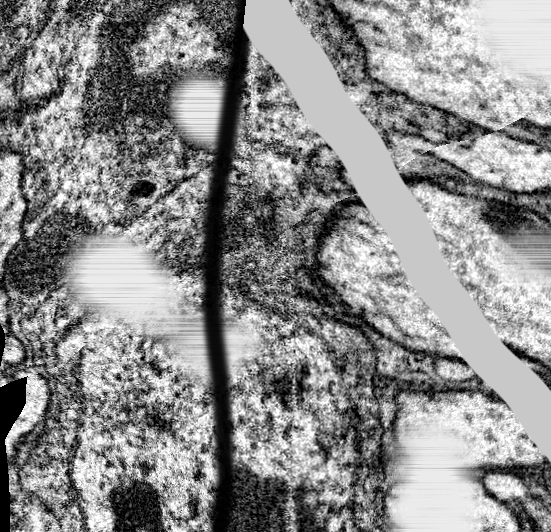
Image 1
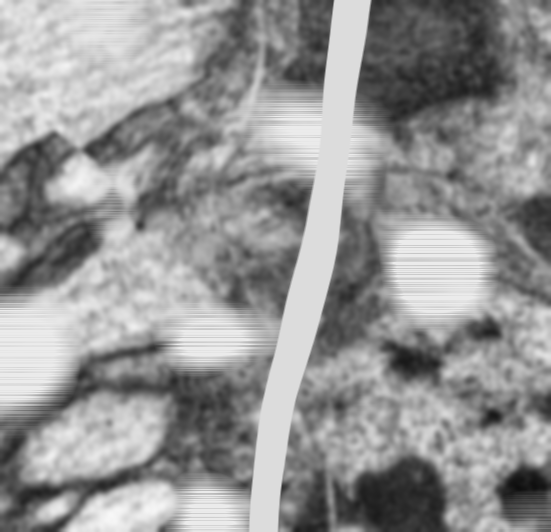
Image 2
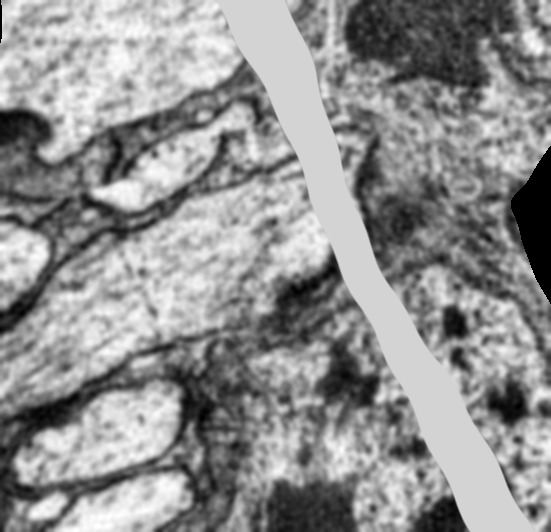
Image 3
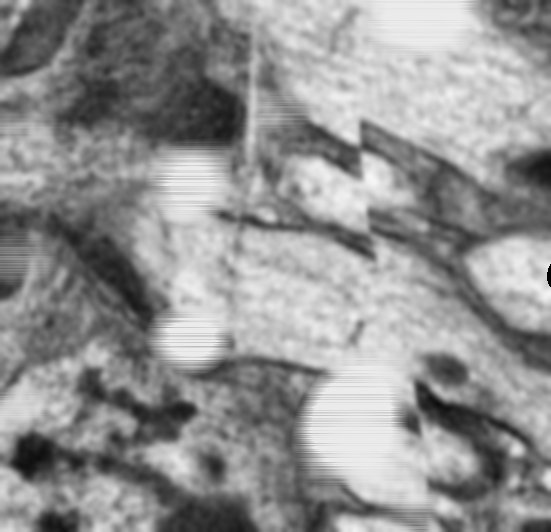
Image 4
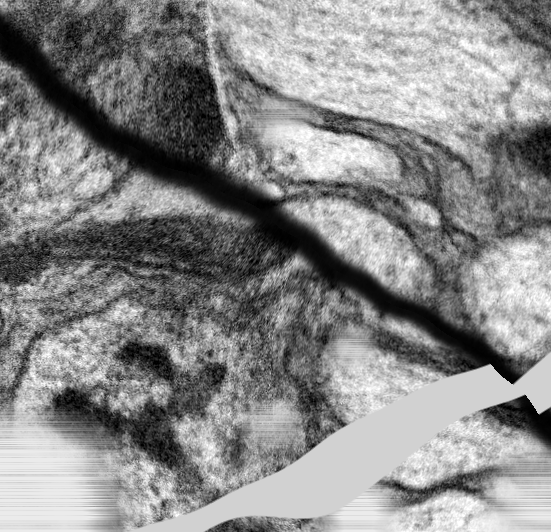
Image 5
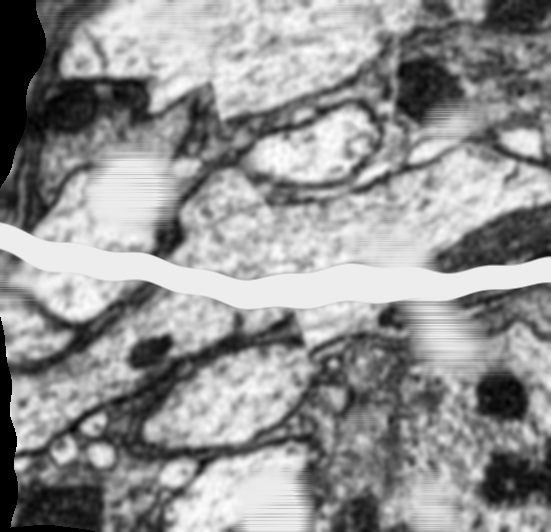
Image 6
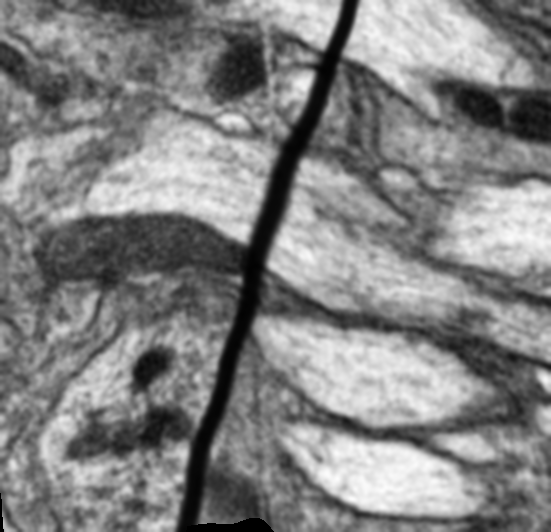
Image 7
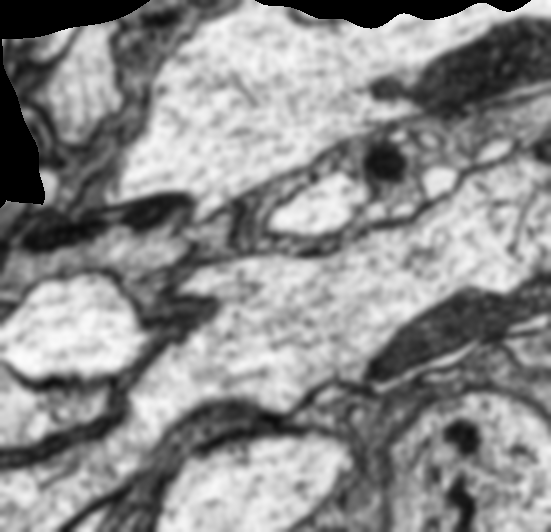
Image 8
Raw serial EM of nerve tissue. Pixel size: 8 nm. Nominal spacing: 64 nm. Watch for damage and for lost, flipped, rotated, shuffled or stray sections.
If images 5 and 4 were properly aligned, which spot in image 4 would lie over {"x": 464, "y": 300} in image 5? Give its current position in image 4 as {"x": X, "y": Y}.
{"x": 459, "y": 283}

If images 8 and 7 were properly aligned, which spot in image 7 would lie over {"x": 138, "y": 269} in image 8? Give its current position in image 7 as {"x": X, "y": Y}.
{"x": 419, "y": 167}

